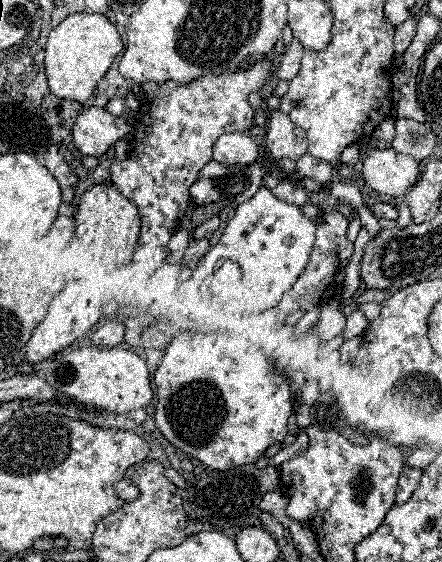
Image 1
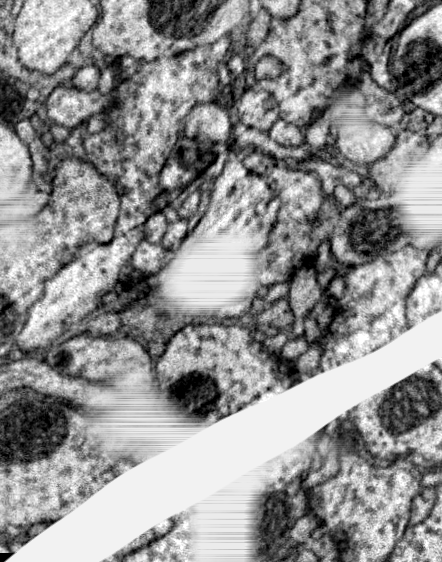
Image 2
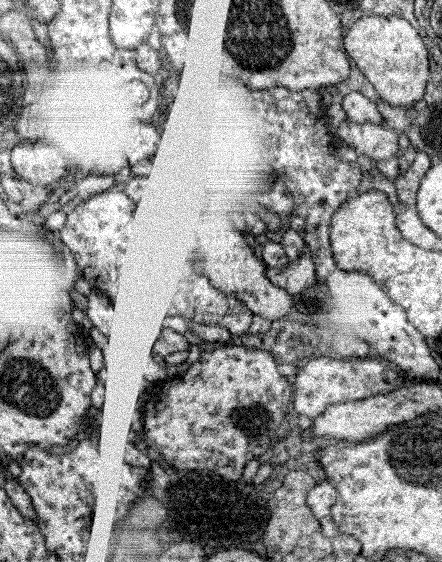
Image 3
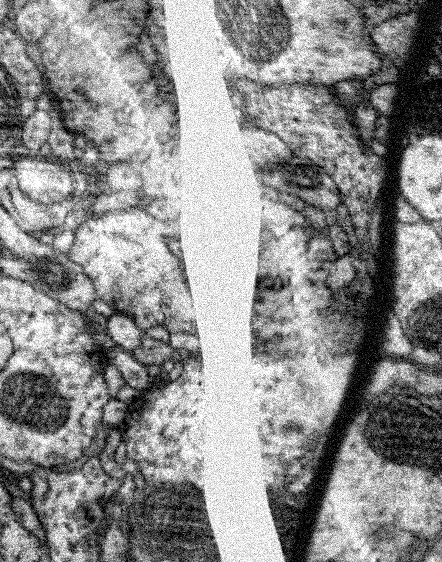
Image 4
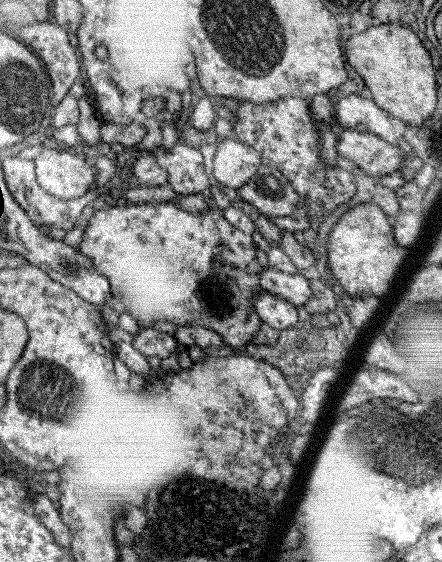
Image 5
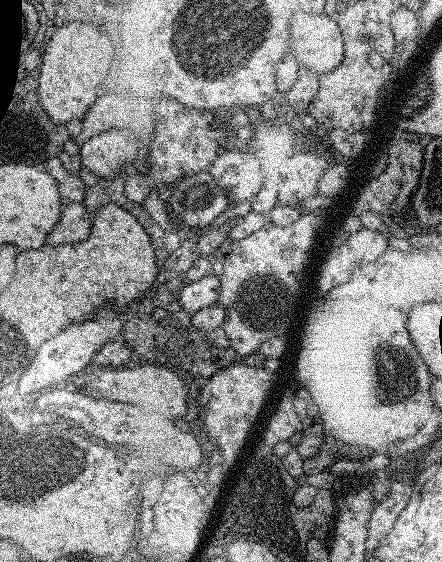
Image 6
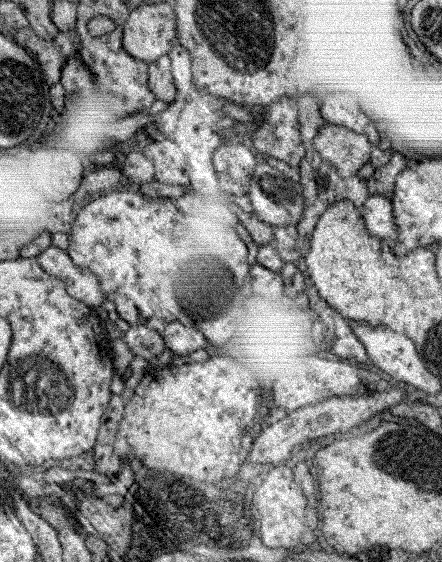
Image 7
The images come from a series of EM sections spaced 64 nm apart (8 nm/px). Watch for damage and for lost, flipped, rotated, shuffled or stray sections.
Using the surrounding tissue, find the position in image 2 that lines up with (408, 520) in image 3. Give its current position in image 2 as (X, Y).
(44, 493)

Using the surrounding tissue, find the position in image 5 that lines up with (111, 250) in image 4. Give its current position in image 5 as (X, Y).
(129, 243)

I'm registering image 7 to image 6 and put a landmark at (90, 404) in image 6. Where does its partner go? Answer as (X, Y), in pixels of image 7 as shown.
(365, 397)

